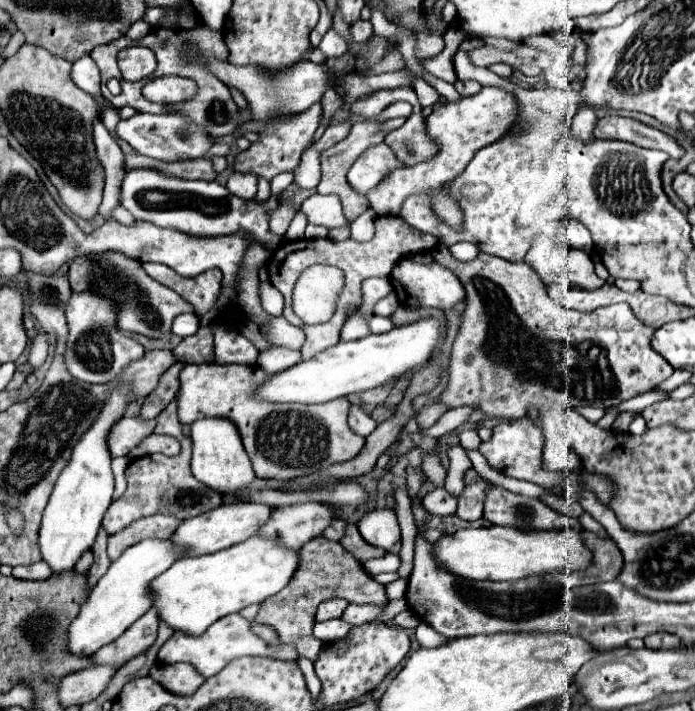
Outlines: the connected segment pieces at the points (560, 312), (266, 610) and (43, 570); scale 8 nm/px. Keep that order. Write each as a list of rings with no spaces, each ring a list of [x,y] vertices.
[[[443,244],[433,250],[433,258],[455,272],[465,288],[465,312],[461,316],[459,334],[453,342],[449,384],[441,394],[441,402],[445,402],[447,408],[473,406],[491,418],[519,420],[533,408],[535,390],[545,388],[559,406],[563,402],[567,406],[593,406],[607,410],[623,400],[649,392],[673,374],[669,362],[649,346],[655,328],[637,320],[627,304],[613,304],[591,314],[567,310],[547,296],[545,284],[525,262],[509,262],[485,252],[471,262],[461,262],[453,258],[449,248]]]
[[[319,536],[319,538],[309,540],[301,548],[299,554],[301,554],[301,566],[299,566],[297,574],[293,576],[293,580],[287,584],[285,590],[267,598],[261,604],[261,610],[255,618],[255,622],[275,628],[275,632],[279,634],[283,644],[293,644],[297,648],[299,656],[315,662],[323,648],[323,642],[319,642],[315,636],[311,636],[313,624],[315,624],[313,616],[317,612],[317,606],[323,600],[345,598],[351,604],[379,606],[379,604],[387,604],[389,598],[385,594],[385,586],[375,582],[373,576],[361,568],[363,564],[359,564],[339,542],[331,542],[323,536]]]
[[[37,562],[31,566],[15,566],[13,576],[21,578],[21,580],[45,580],[45,578],[53,576],[53,570],[47,564]]]

